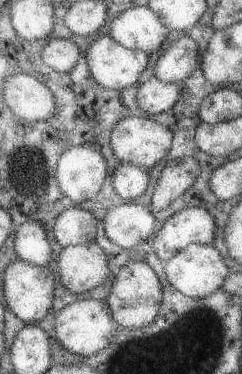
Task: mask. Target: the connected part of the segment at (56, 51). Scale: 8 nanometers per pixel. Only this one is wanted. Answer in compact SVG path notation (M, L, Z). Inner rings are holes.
M54 39L42 47L40 57L42 57L42 63L54 71L72 71L80 61L80 51L74 41Z

